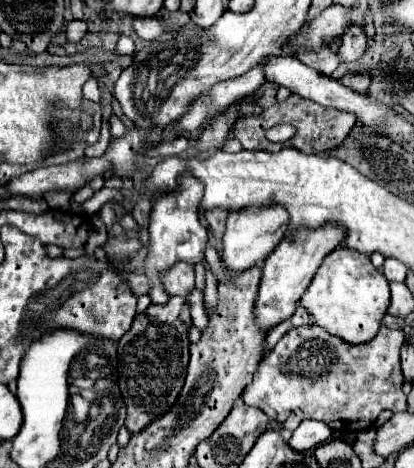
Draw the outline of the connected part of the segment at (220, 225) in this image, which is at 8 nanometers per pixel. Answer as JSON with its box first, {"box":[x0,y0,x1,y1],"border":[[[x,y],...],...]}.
{"box":[205,208,227,250],"border":[[[215,208],[215,210],[209,210],[205,212],[205,218],[211,226],[211,232],[215,234],[217,238],[217,250],[221,248],[221,236],[223,236],[223,230],[225,230],[225,218],[227,218],[227,212],[221,210],[221,208]]]}

